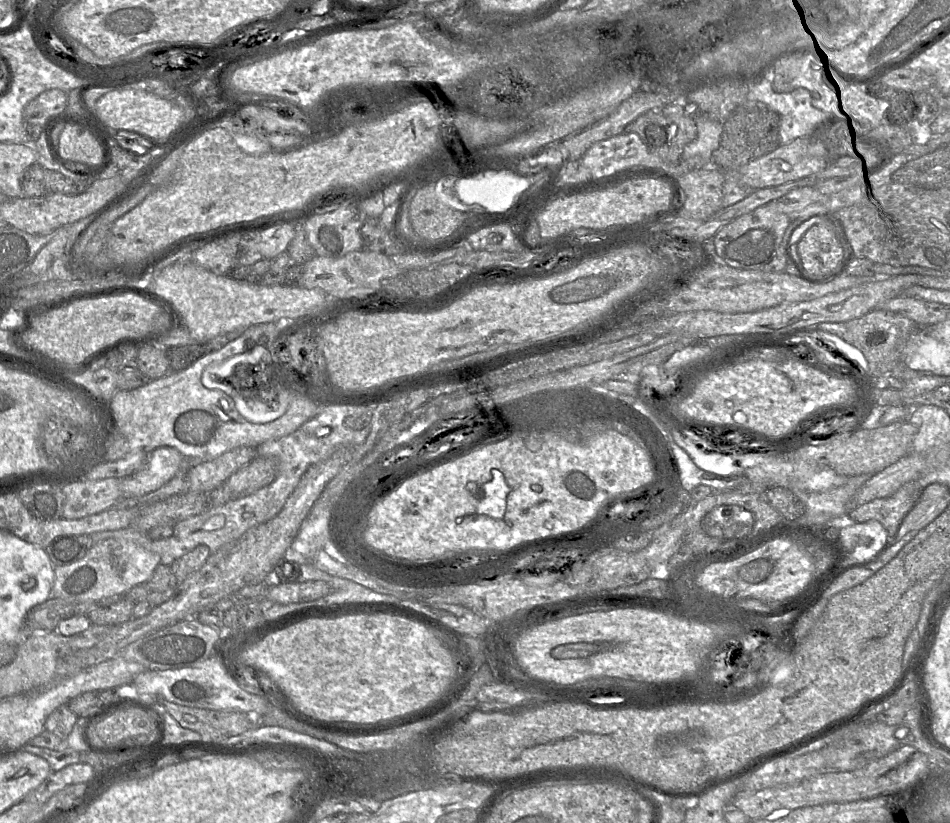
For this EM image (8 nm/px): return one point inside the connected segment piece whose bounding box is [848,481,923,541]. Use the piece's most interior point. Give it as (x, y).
(890, 511)

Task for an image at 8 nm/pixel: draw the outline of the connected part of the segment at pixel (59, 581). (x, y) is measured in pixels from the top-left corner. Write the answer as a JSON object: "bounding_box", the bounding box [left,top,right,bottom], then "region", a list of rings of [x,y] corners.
{"bounding_box":[51,539,160,602],"region":[[[106,539],[94,544],[80,560],[65,566],[54,566],[51,598],[86,602],[119,595],[134,586],[147,583],[160,564],[160,556],[127,540]]]}

